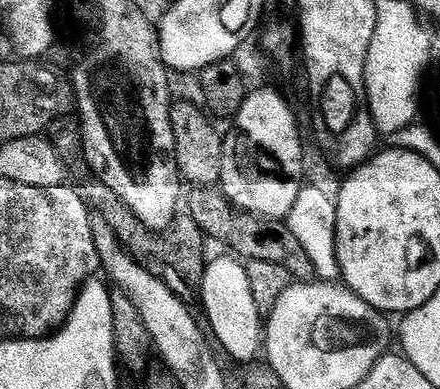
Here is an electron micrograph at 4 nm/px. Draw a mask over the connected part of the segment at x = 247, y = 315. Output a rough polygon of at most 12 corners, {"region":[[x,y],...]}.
{"region":[[237,256],[209,262],[201,308],[234,361],[264,349],[264,315]]}

